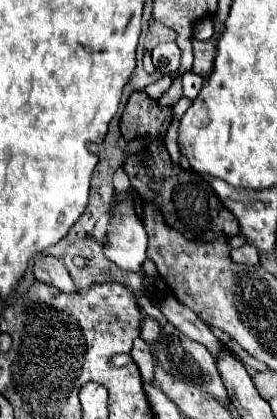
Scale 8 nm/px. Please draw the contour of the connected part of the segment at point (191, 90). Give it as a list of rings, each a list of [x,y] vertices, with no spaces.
[[[192,71],[184,73],[181,76],[181,81],[182,87],[184,87],[184,97],[190,97],[190,99],[194,99],[198,95],[198,91],[200,91],[200,87],[204,83],[204,79],[200,75],[194,75]]]

